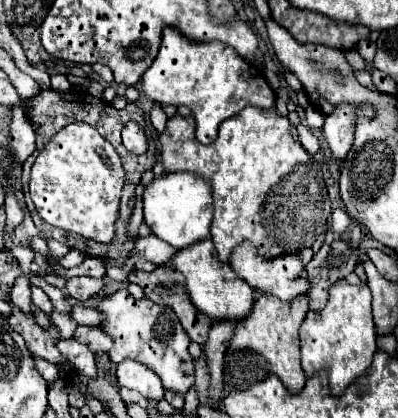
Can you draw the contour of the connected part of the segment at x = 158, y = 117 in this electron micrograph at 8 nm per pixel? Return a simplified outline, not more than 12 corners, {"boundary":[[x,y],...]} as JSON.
{"boundary":[[159,104],[149,116],[157,132],[163,132],[167,116]]}

